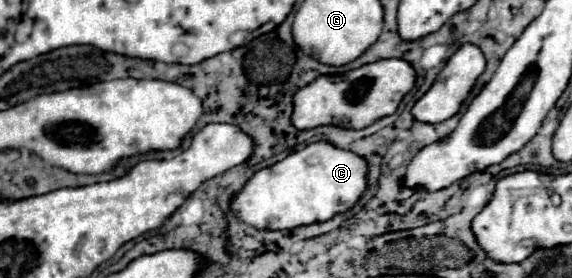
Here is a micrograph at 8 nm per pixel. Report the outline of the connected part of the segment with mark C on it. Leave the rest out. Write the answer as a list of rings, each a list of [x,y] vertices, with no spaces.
[[[310,143],[302,151],[256,171],[244,187],[230,199],[232,213],[256,229],[294,229],[318,221],[328,221],[336,213],[348,211],[366,189],[366,161],[330,143]]]

